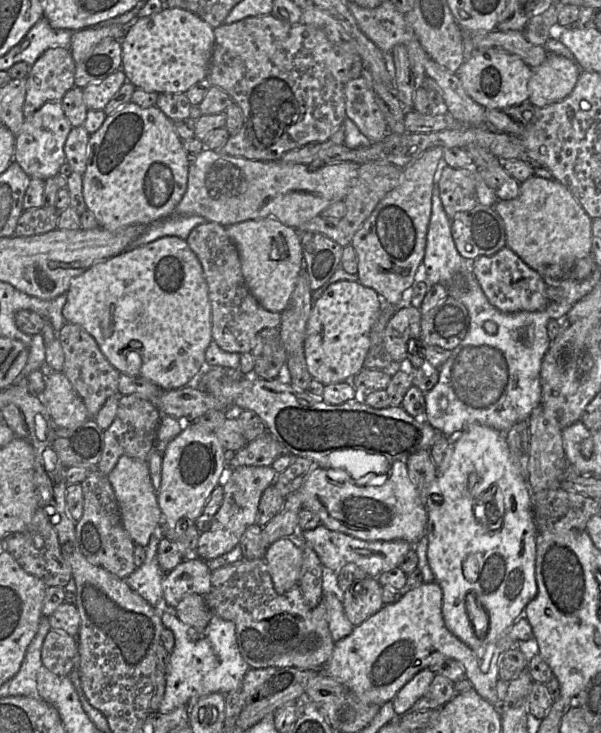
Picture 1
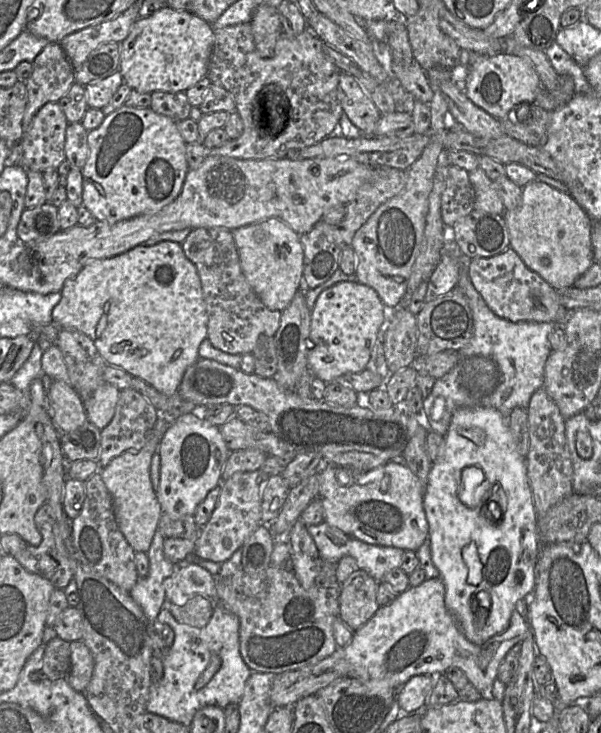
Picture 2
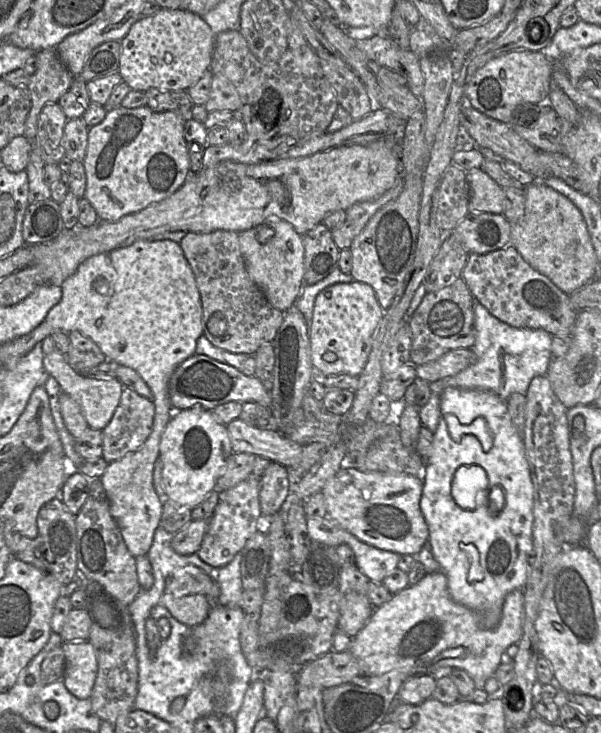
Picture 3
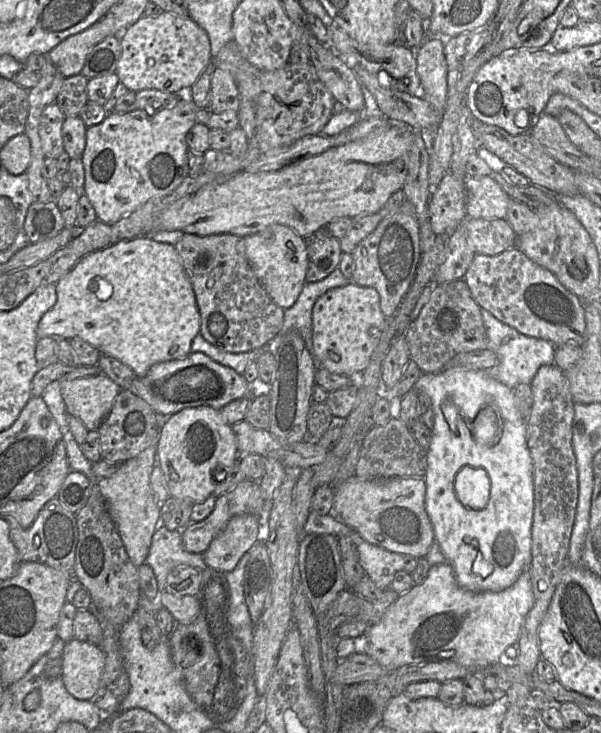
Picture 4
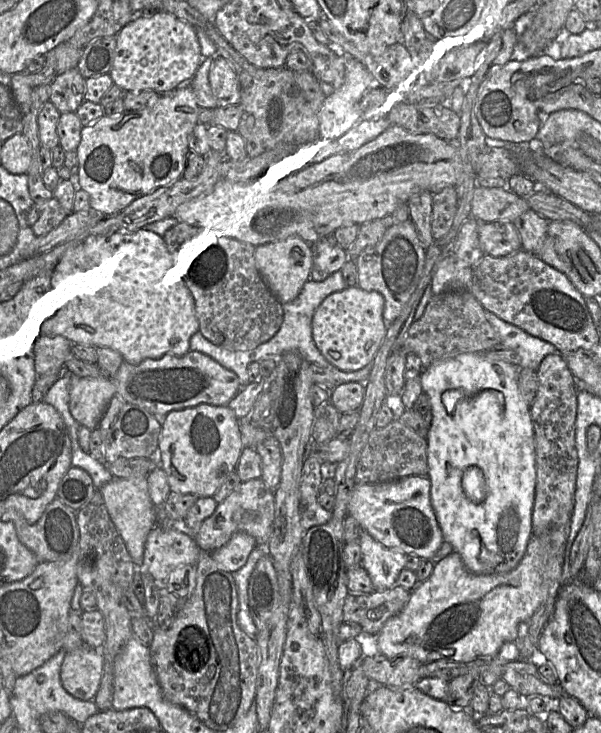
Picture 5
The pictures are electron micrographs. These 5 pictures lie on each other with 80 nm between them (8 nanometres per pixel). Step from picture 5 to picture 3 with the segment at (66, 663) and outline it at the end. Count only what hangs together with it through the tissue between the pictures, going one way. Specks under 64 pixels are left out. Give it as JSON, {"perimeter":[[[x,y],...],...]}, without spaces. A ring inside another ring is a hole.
{"perimeter":[[[88,640],[64,642],[65,670],[62,681],[78,699],[90,698],[98,671],[97,656]]]}

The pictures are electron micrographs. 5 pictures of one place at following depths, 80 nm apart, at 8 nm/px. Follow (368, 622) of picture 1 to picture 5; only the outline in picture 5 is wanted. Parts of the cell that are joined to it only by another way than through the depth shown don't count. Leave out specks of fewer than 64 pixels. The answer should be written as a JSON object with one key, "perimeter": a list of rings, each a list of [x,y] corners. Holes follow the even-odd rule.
{"perimeter":[[[549,532],[533,534],[524,557],[507,573],[475,574],[467,569],[458,552],[452,552],[434,564],[429,578],[411,591],[405,607],[389,618],[375,636],[379,654],[388,659],[411,657],[422,664],[434,661],[469,662],[477,657],[495,657],[506,642],[515,642],[524,624],[542,603],[542,561],[548,540]]]}

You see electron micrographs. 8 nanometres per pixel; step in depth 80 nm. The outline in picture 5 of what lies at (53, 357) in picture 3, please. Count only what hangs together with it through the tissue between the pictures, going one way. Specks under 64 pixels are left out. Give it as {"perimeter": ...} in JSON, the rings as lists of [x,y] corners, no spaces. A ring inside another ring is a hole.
{"perimeter":[[[73,378],[69,390],[69,411],[73,419],[89,430],[98,427],[109,401],[116,394],[111,378]]]}

